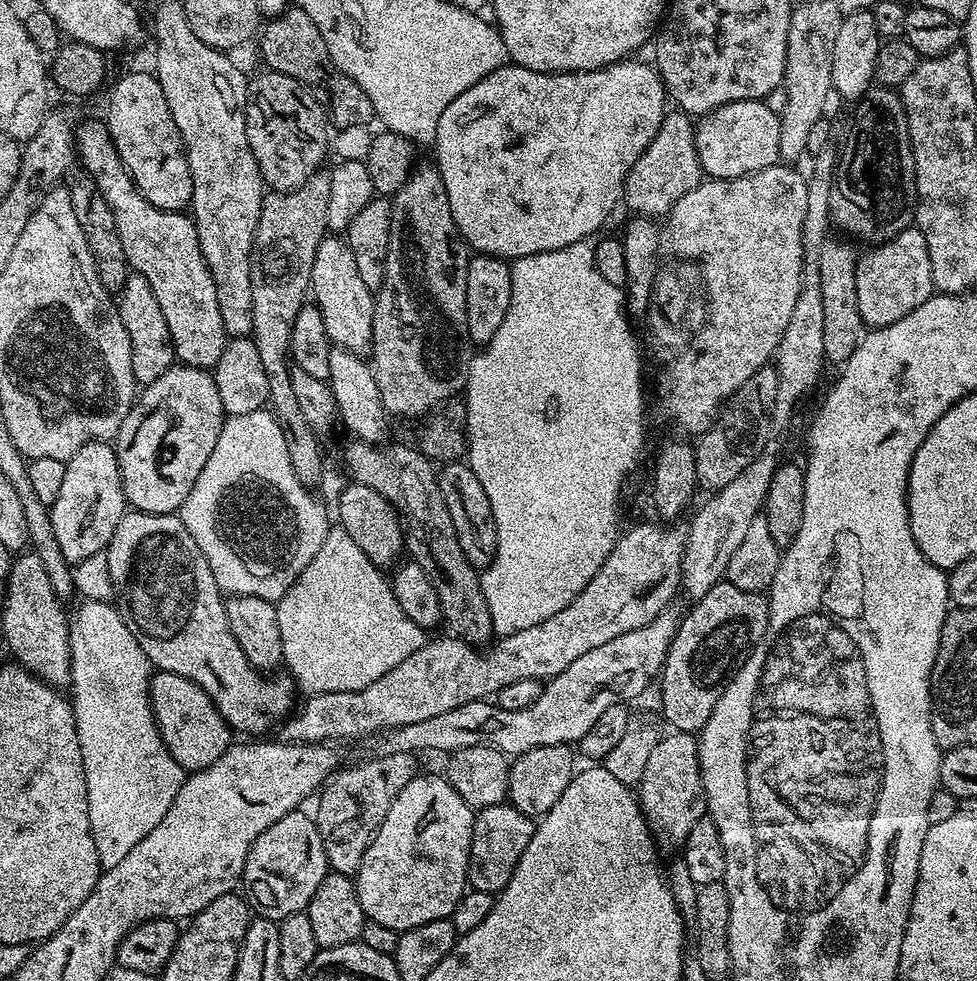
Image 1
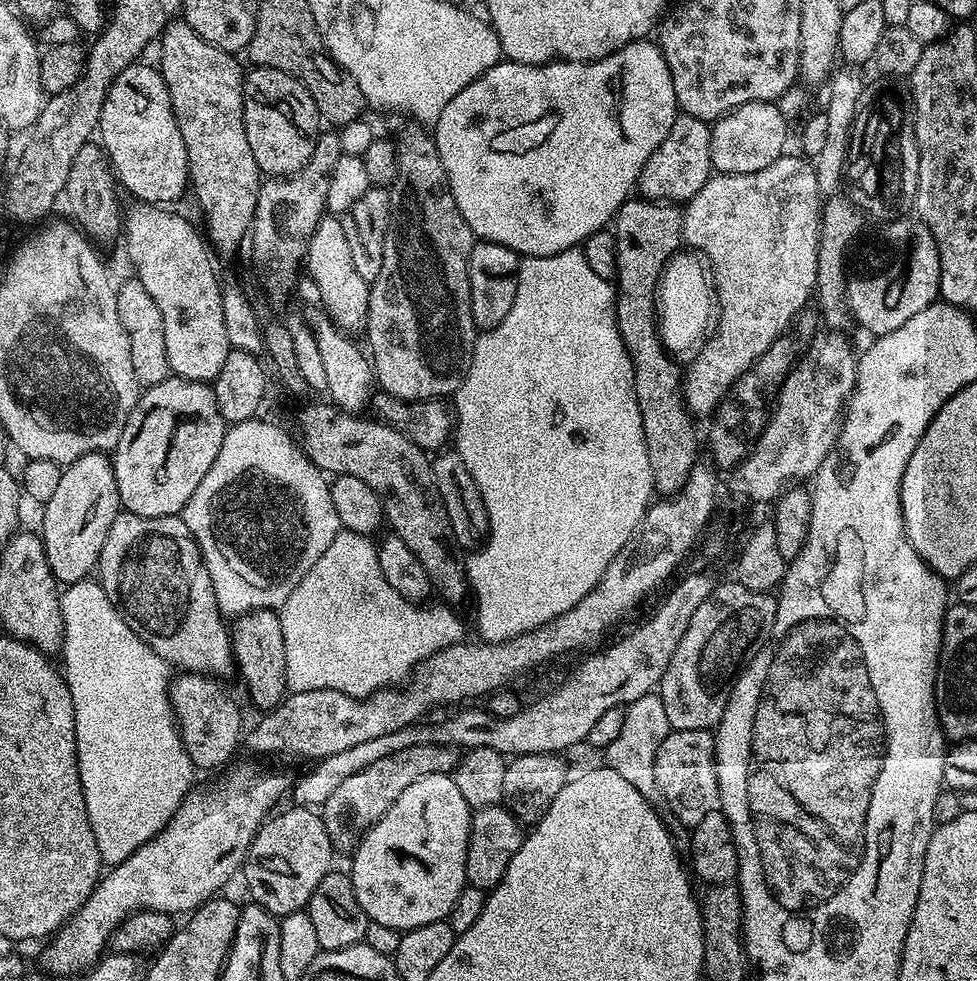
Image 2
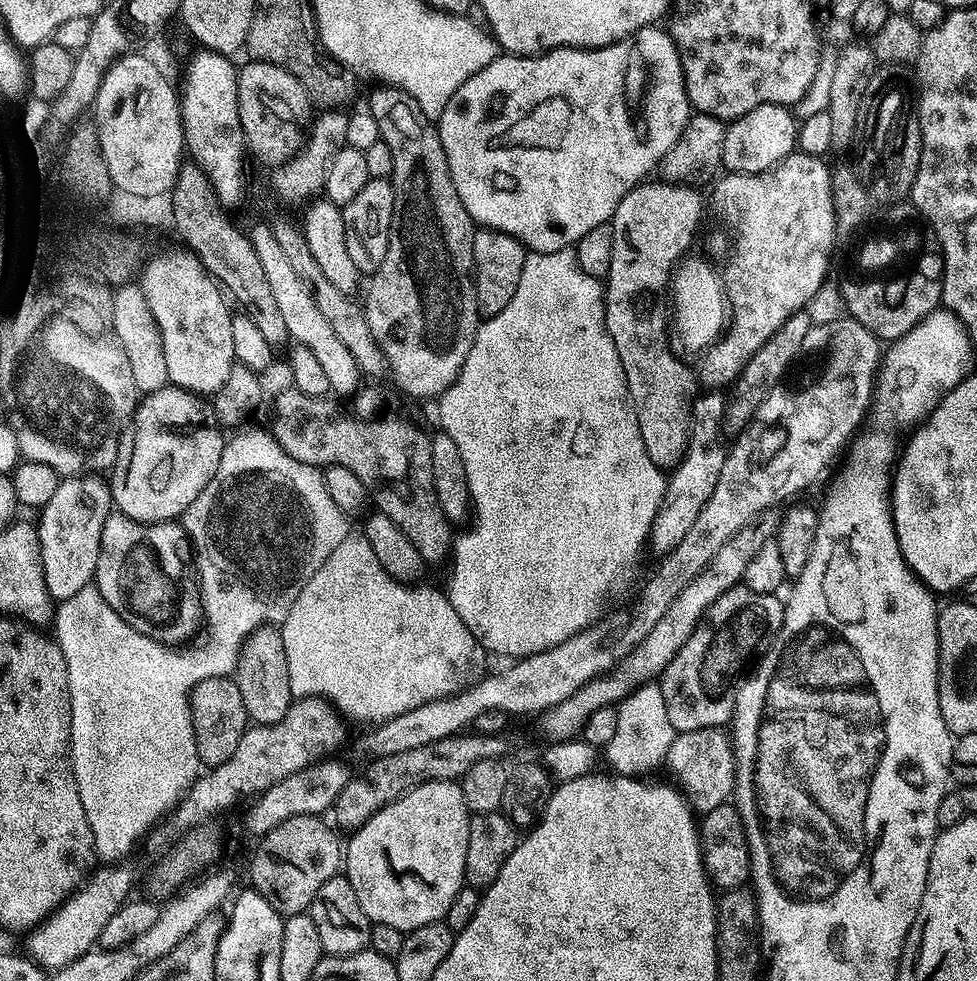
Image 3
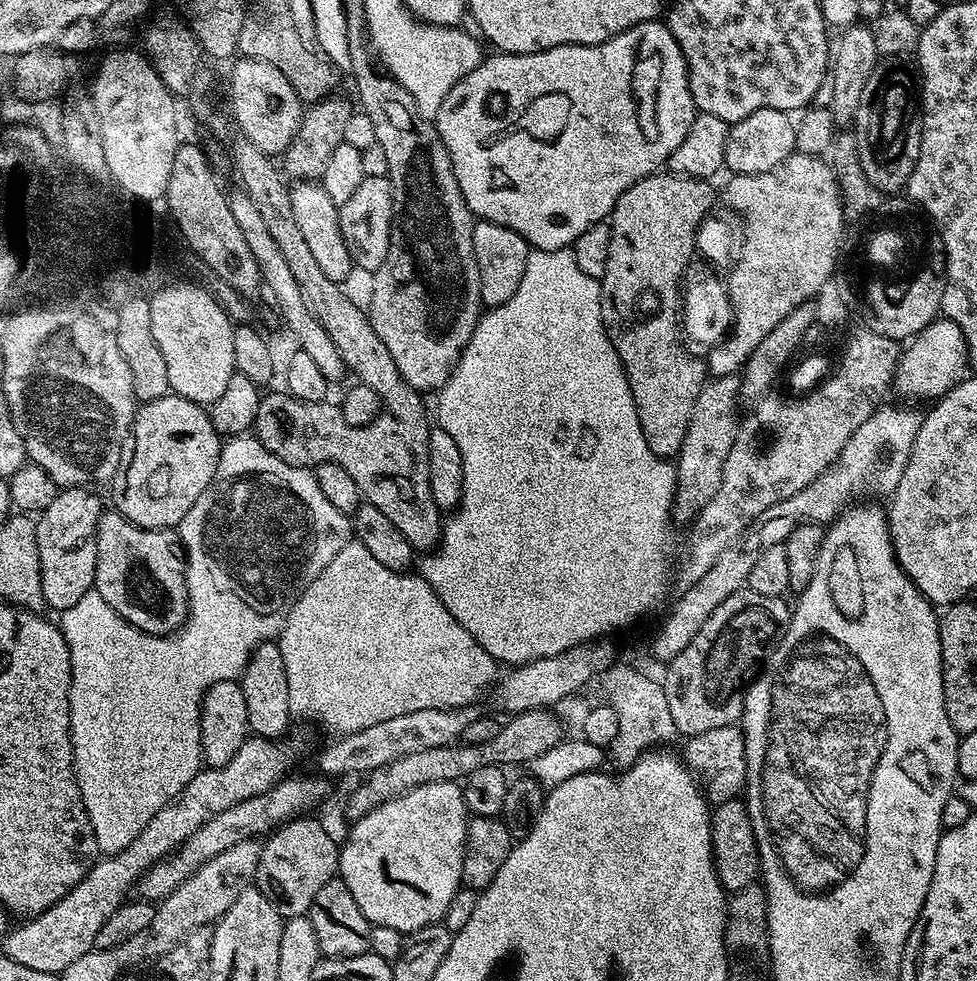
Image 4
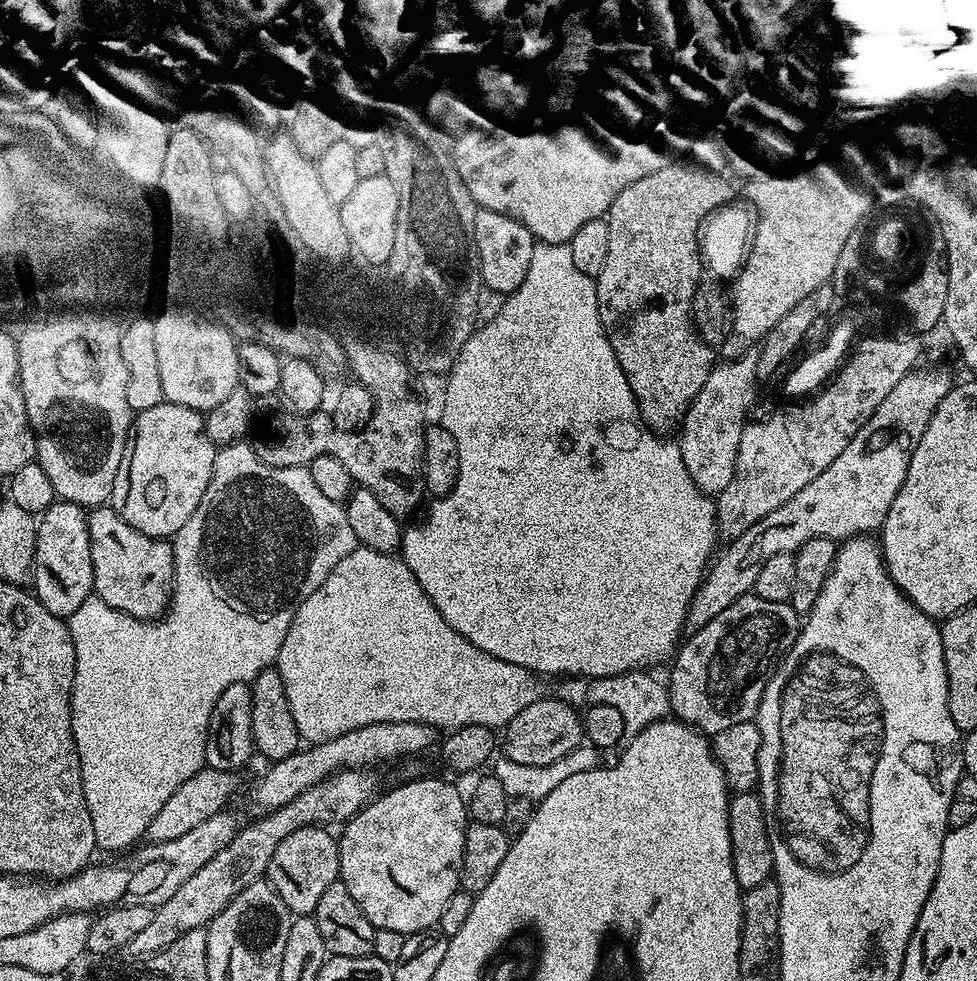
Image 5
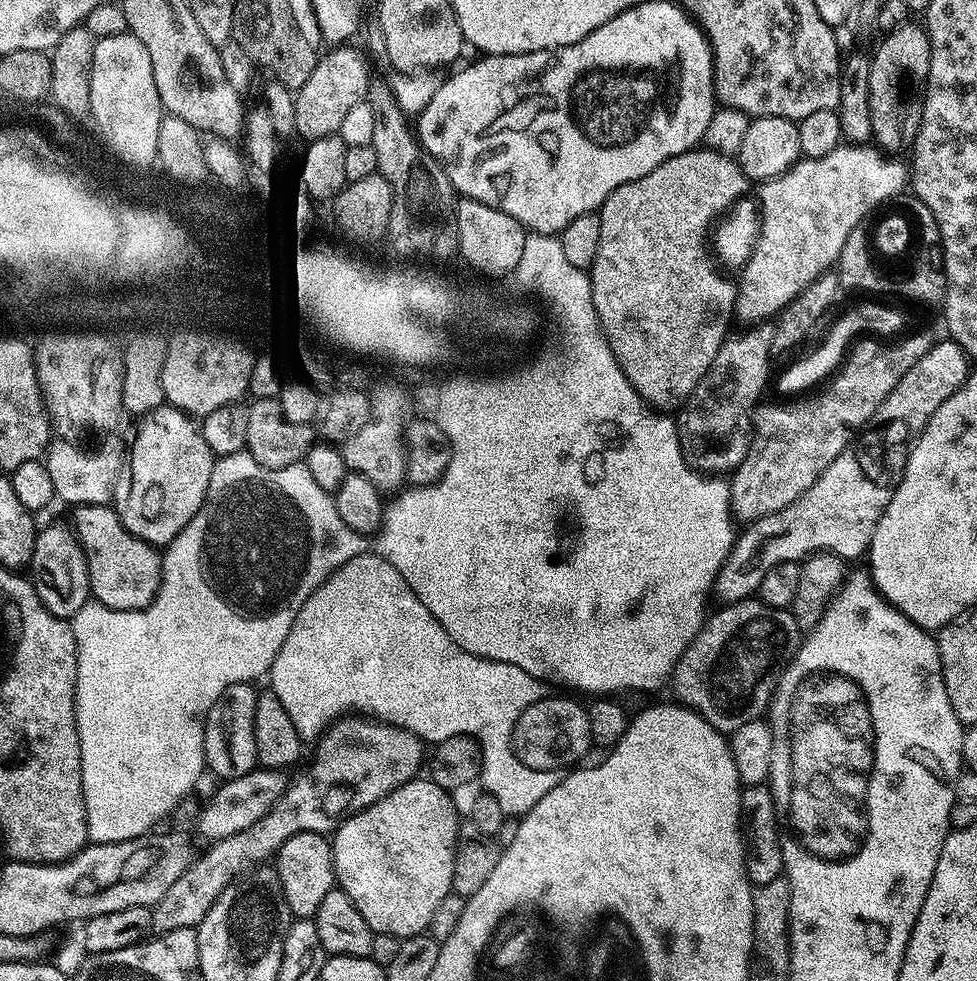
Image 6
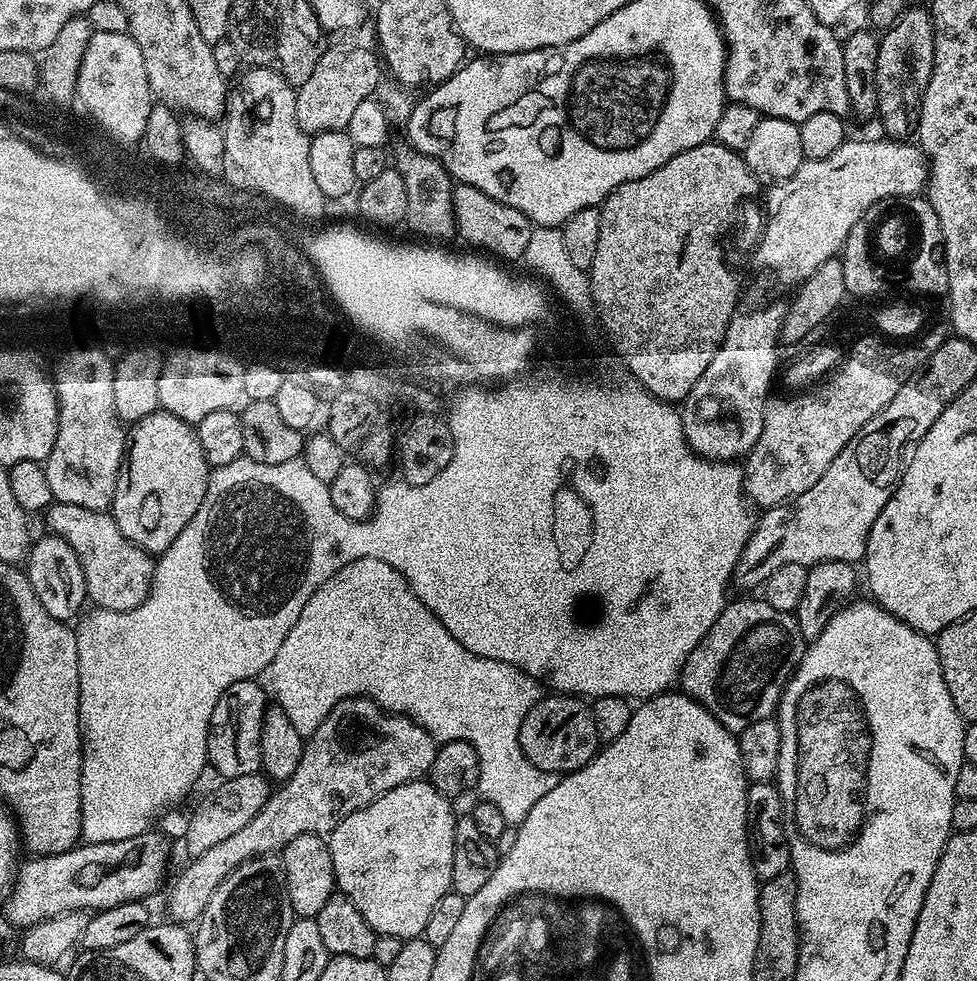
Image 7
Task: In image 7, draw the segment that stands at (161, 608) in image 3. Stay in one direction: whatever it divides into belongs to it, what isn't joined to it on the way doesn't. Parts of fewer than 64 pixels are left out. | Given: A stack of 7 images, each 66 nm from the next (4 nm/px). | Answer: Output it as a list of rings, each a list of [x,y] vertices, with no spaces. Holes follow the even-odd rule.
[[[56,502],[47,509],[47,516],[52,527],[49,529],[68,540],[80,559],[87,599],[94,602],[96,608],[105,608],[110,614],[129,612],[147,598],[152,590],[153,557],[122,534],[111,511],[95,512],[82,506]]]

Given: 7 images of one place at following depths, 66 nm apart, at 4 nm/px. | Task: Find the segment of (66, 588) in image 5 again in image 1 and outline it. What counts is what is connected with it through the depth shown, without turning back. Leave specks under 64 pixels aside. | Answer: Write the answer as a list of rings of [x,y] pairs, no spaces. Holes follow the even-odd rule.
[[[92,440],[66,461],[66,479],[58,498],[50,505],[49,516],[55,541],[71,564],[103,551],[124,517],[126,501],[122,474],[115,447],[102,440]]]

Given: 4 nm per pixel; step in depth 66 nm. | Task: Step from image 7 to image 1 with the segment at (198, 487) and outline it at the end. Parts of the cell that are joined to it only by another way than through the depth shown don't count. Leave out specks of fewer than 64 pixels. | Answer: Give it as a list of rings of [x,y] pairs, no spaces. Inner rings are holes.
[[[177,363],[162,378],[143,385],[114,441],[125,501],[135,511],[163,516],[180,509],[198,482],[206,458],[214,454],[214,442],[222,434],[225,419],[211,371]]]

